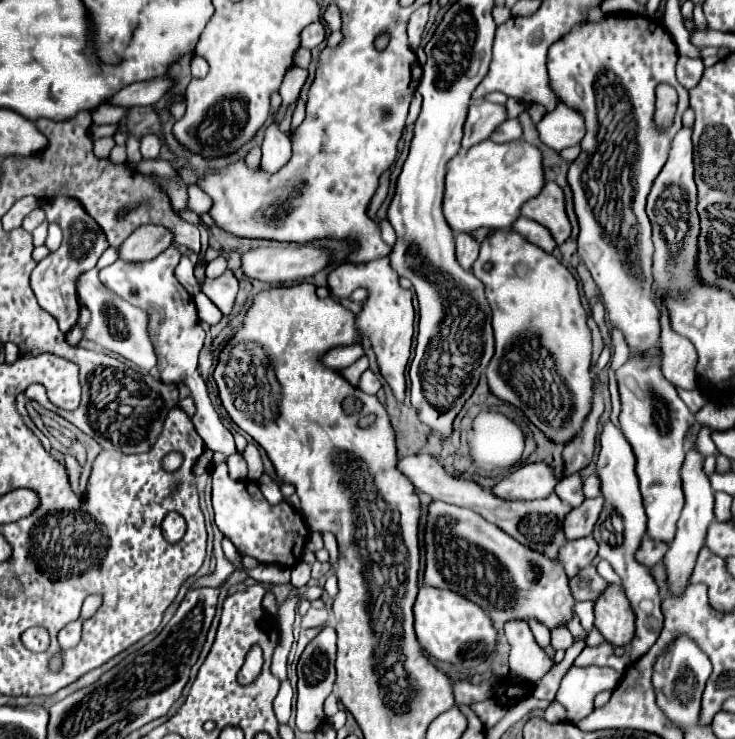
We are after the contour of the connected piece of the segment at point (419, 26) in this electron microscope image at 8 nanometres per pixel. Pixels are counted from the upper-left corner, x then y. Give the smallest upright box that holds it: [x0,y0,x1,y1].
[408,5,428,49]

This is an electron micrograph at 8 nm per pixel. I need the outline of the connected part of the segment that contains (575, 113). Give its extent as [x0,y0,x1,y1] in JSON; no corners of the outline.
[536,103,586,151]

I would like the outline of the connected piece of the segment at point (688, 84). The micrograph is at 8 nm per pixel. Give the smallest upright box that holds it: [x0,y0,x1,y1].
[676,55,704,91]

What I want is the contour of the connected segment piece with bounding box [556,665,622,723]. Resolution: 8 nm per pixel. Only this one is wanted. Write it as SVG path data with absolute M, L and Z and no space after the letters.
M572 665L562 677L556 699L568 709L568 721L576 723L594 711L594 697L600 691L616 689L622 673L610 667Z

